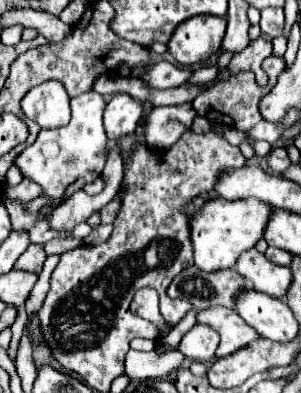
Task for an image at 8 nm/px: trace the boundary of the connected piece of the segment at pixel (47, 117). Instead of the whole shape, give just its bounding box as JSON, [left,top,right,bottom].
[21,80,71,129]

